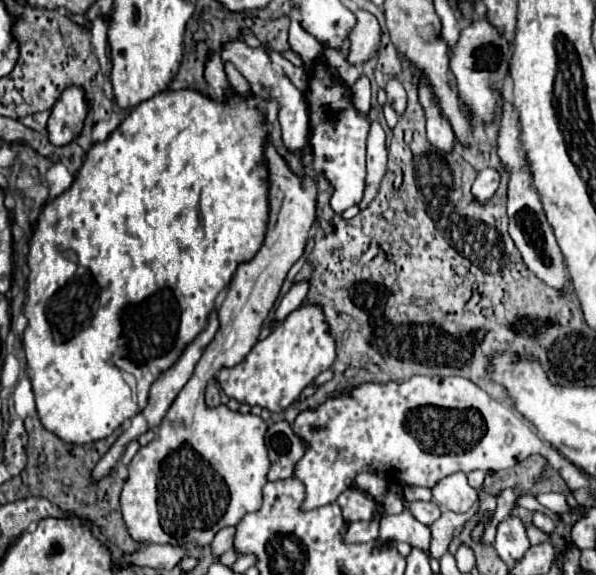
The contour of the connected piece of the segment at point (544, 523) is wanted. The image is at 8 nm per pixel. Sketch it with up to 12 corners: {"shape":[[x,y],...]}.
{"shape":[[543,513],[533,515],[533,523],[543,529],[547,535],[551,535],[555,529],[549,517]]}

